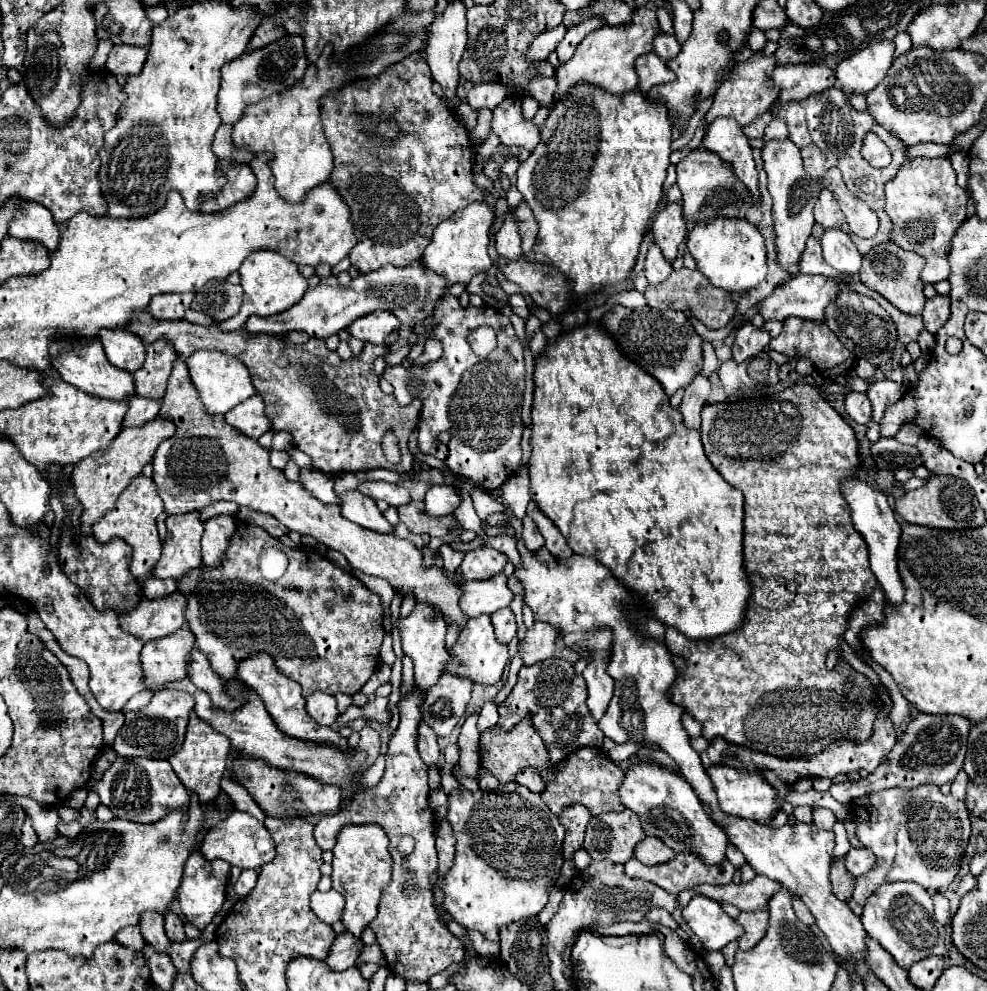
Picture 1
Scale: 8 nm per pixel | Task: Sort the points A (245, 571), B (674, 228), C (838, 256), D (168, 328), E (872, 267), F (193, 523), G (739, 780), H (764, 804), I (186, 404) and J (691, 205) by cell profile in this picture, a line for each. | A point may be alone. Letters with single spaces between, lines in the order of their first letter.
A
B
C
D
E
F
G H
I
J

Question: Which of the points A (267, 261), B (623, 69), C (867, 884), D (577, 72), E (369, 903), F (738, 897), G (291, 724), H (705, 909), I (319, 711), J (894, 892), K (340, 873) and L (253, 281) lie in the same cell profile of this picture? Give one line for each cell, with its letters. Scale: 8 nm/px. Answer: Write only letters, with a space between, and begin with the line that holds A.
A L
B D
C
E K
F
G
H
I
J

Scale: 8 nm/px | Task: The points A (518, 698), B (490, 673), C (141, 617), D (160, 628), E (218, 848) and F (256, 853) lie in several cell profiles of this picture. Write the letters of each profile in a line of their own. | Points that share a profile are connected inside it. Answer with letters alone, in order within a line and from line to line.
A
B
C D
E F

